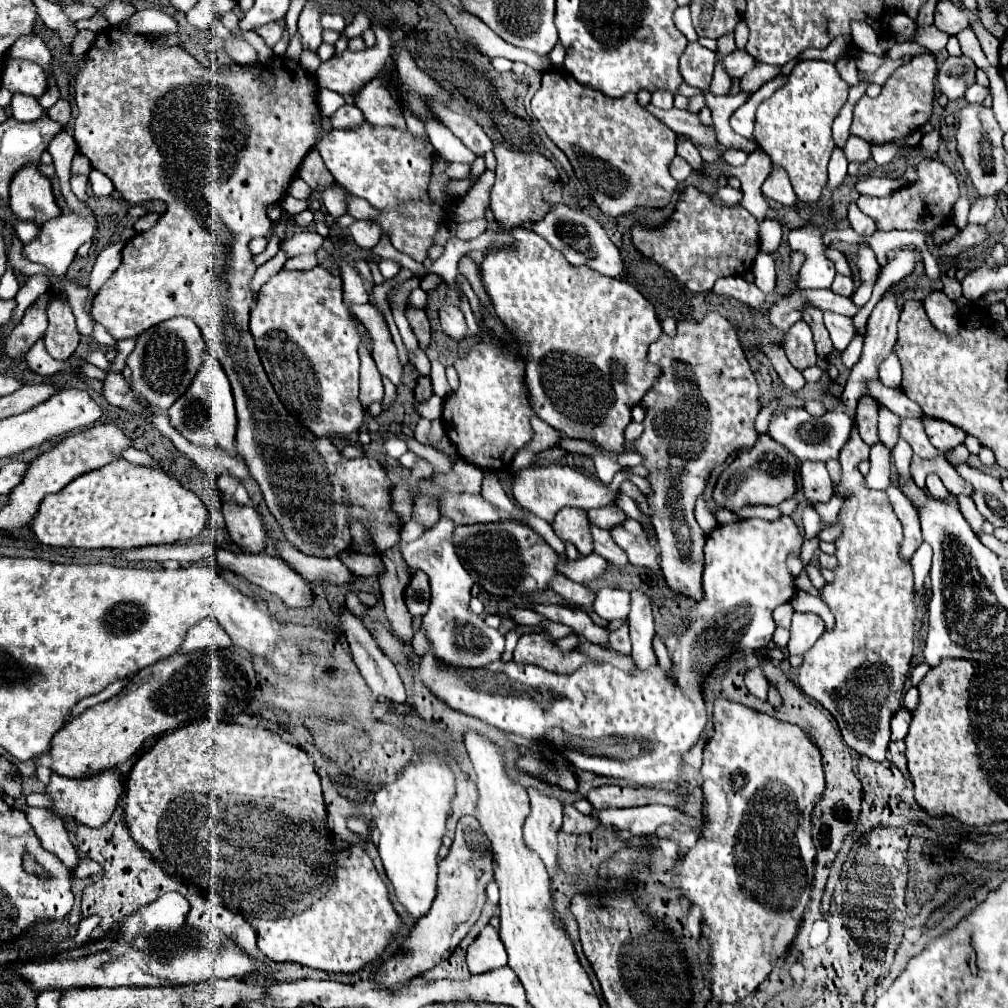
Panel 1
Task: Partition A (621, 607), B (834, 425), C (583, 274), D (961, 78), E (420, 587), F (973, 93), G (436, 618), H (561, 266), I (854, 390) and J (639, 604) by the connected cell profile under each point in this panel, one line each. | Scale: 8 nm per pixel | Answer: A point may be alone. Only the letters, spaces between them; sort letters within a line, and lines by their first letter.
A
B
C H
D
E
F
G
I
J

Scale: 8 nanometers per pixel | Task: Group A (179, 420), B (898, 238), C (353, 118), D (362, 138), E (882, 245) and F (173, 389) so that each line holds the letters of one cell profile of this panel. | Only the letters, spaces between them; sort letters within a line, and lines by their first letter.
A
B E
C
D
F

